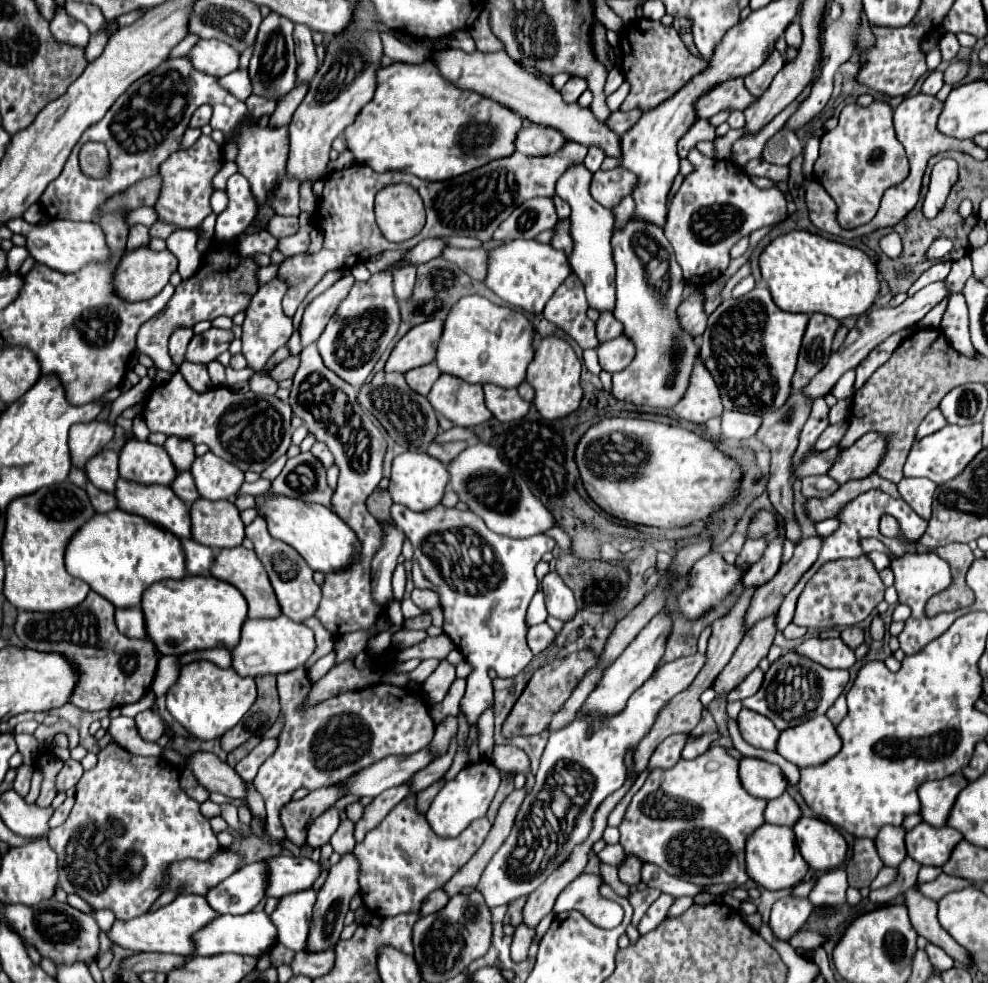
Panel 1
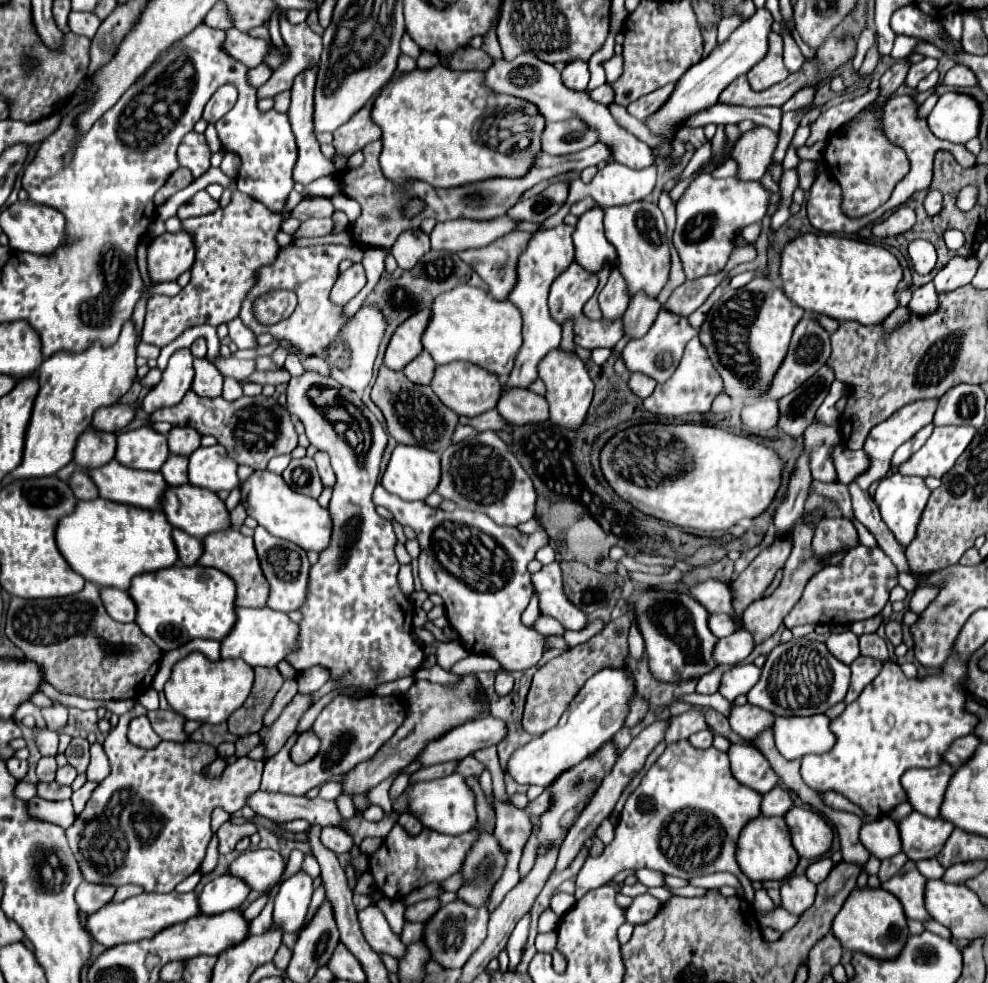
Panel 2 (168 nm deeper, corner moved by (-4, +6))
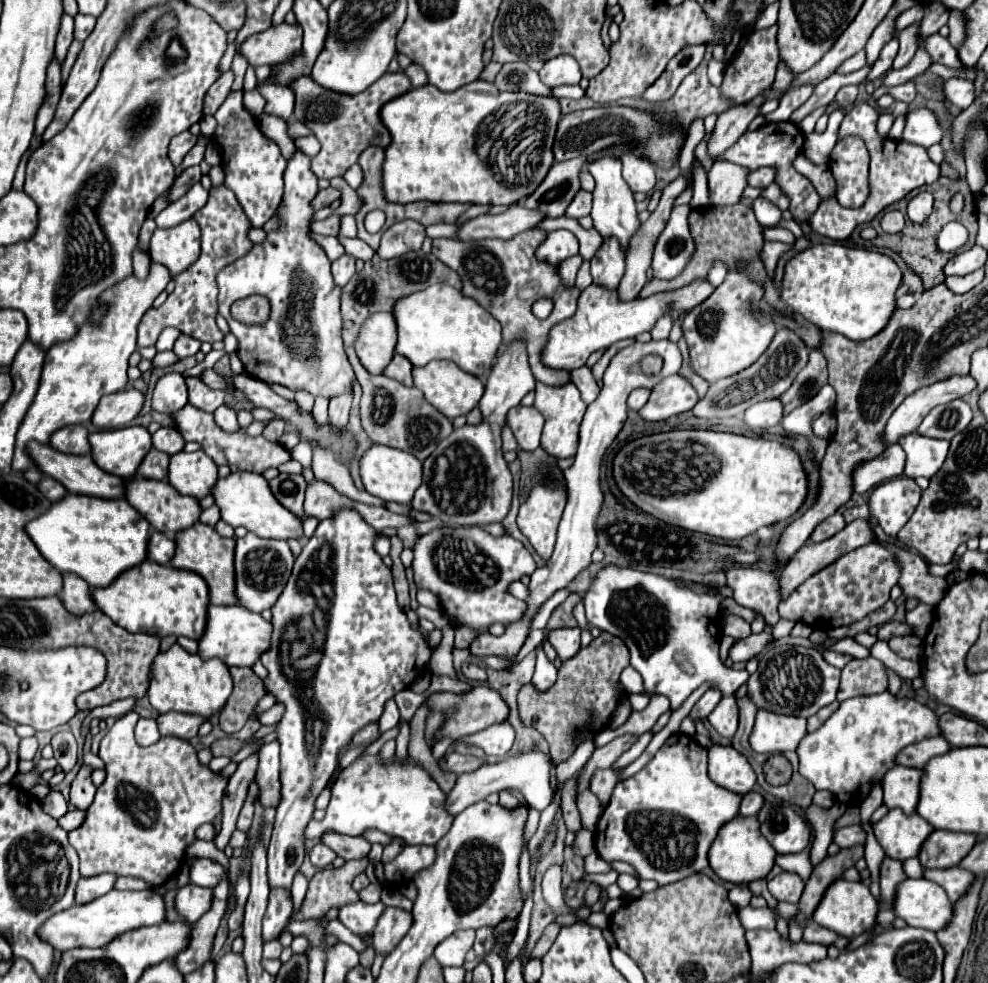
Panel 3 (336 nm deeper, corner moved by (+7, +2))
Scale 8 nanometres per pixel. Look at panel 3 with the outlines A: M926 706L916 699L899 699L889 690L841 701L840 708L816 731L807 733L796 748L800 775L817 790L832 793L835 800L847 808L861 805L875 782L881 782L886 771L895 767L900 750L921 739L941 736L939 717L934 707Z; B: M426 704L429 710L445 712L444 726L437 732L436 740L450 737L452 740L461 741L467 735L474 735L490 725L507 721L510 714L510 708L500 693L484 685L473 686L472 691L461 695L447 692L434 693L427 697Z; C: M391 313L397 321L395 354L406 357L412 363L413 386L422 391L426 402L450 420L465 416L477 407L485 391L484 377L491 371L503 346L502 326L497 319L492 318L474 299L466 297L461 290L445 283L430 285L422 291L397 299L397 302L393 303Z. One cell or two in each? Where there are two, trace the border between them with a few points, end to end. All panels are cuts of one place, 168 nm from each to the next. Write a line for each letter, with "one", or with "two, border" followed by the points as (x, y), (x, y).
A: one
B: one
C: two, border (413, 367), (422, 366), (432, 359), (446, 359), (454, 362), (463, 370), (483, 378)

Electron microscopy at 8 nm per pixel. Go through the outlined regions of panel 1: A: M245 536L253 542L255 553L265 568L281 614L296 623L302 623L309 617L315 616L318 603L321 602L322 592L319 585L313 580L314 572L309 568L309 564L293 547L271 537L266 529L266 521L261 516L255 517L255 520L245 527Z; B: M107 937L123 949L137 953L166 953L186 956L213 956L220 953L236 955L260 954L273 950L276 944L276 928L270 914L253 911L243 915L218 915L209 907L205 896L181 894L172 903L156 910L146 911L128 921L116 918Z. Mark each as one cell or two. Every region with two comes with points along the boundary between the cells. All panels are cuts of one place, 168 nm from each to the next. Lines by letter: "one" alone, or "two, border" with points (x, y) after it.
A: one
B: two, border (218, 915), (199, 928), (190, 937), (193, 946), (192, 955)

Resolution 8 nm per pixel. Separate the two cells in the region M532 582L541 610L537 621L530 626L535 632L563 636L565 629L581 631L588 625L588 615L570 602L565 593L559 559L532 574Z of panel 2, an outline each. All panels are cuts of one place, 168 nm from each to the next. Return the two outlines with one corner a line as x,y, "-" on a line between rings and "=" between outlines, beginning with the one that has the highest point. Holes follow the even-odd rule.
559,559
532,574
532,582
539,597
539,609
545,615
558,619
564,630
581,631
588,625
588,615
570,602
565,593
=
543,612
539,613
537,621
530,628
543,635
564,635
563,625
561,625
558,619
554,619
550,615
545,615

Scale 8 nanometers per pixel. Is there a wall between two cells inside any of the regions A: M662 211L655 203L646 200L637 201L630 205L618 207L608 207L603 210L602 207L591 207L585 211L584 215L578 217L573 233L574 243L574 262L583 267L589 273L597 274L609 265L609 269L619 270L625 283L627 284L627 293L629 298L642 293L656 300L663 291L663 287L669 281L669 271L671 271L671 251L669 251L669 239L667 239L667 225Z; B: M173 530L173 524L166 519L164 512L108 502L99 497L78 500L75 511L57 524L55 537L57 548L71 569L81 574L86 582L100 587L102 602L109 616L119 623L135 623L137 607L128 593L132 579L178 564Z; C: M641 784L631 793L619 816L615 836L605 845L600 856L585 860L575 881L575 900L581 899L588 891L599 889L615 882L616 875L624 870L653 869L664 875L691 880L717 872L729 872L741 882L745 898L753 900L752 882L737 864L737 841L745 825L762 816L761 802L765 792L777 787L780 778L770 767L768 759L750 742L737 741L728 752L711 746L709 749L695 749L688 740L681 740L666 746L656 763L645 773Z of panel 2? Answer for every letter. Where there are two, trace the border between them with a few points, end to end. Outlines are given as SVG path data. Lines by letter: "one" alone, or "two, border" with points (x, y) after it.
A: two, border (604, 210), (604, 235), (616, 251), (616, 267)
B: two, border (100, 588), (107, 586), (127, 591)
C: two, border (728, 752), (732, 774), (740, 782), (750, 786), (761, 795)

